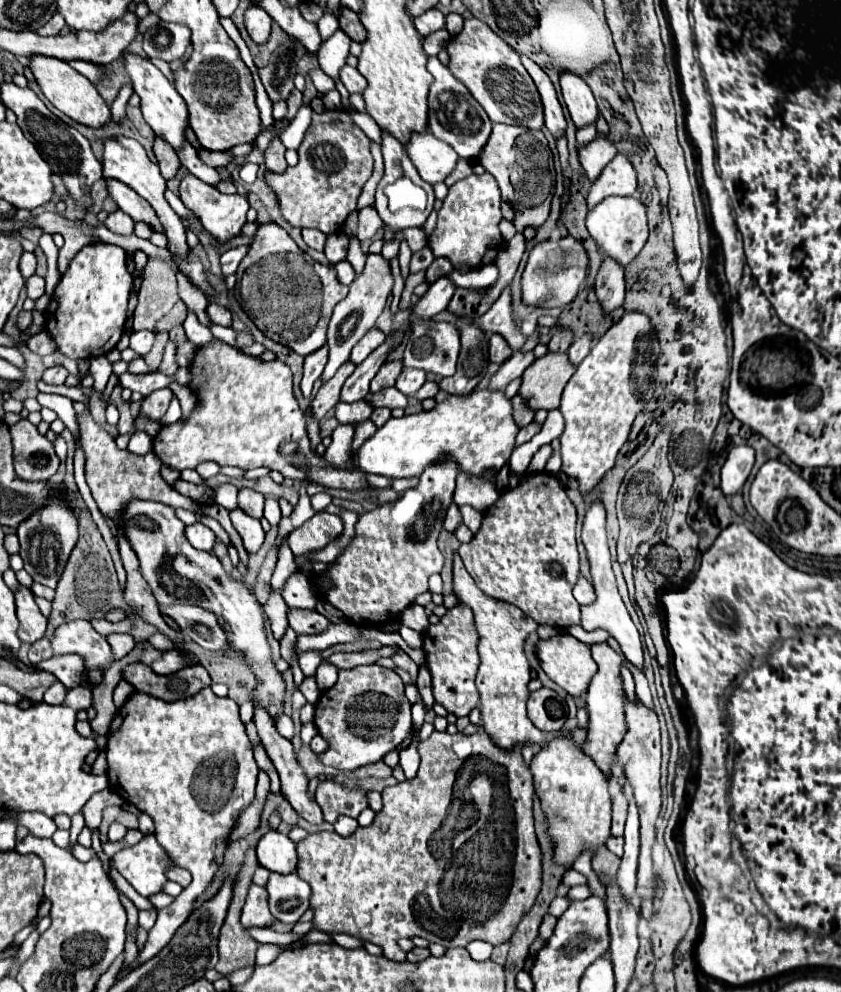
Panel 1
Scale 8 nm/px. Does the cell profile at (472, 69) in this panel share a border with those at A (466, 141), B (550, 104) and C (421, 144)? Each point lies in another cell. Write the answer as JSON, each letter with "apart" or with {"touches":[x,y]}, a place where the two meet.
{"A":{"touches":[470,93]},"B":{"touches":[535,87]},"C":"apart"}

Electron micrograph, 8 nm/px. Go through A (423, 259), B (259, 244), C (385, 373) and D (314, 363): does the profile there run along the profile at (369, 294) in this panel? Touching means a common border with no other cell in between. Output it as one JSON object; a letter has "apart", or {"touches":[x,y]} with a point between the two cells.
{"A":"apart","B":{"touches":[329,321]},"C":"apart","D":{"touches":[327,359]}}

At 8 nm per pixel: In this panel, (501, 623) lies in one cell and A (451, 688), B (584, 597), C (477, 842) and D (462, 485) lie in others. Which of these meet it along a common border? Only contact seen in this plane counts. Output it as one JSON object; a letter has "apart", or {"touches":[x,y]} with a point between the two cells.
{"A":{"touches":[476,649]},"B":"apart","C":{"touches":[496,743]},"D":"apart"}

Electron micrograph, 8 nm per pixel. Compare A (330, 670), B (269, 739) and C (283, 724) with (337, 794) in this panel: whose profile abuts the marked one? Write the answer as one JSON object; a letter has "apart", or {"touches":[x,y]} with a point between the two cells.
{"A":"apart","B":{"touches":[320,808]},"C":"apart"}

